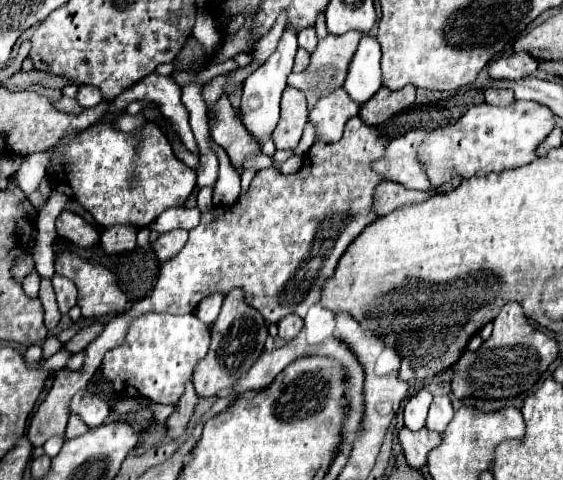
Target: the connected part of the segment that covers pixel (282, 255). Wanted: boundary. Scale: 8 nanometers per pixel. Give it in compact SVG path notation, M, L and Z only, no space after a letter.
M357 115L347 121L339 141L315 141L305 153L303 167L297 173L283 175L273 167L261 169L239 203L205 211L201 223L189 231L185 247L173 259L161 263L151 297L137 301L127 313L113 317L105 325L101 335L85 349L87 357L79 371L71 373L61 369L55 373L51 391L29 423L27 437L33 447L41 447L53 435L65 437L73 395L87 387L103 355L123 343L133 317L149 311L173 315L193 313L201 299L213 293L227 295L235 287L245 291L247 303L255 307L267 323L279 323L289 313L305 317L307 309L319 301L321 285L333 275L349 243L377 219L373 197L385 177L375 173L371 165L385 155L387 145L387 139L375 127L365 125Z

